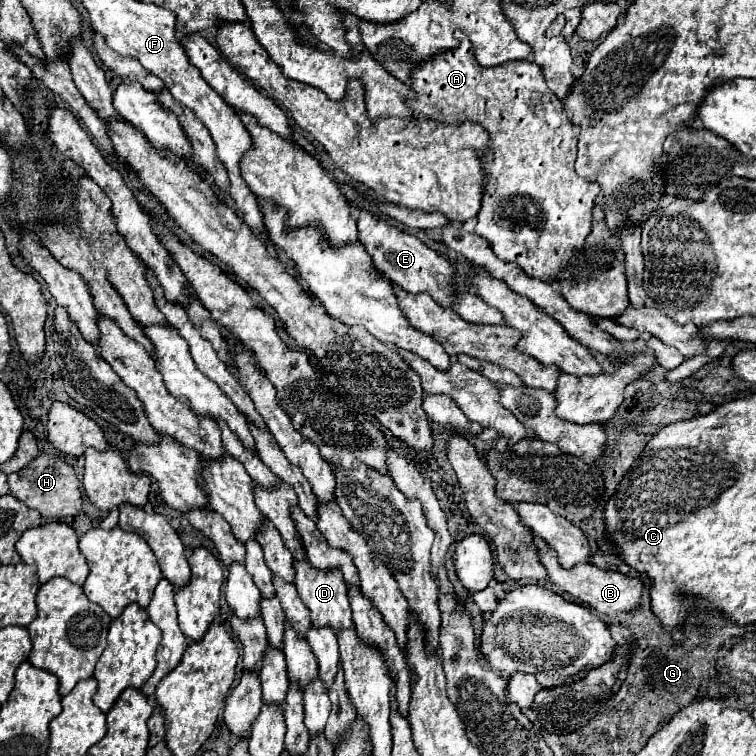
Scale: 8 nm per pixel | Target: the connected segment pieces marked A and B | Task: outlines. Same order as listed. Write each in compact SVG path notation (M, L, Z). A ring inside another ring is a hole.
M461 44L457 50L451 50L451 52L447 52L447 54L439 54L437 58L433 58L431 62L425 62L425 66L419 66L413 74L411 74L411 78L413 78L413 90L417 92L417 98L415 100L411 100L409 102L409 108L417 114L417 116L421 116L421 118L427 118L427 120L439 120L439 122L447 122L447 124L461 124L461 122L475 122L475 124L481 124L489 134L491 134L491 140L493 140L493 148L495 148L495 160L493 160L493 164L487 164L487 172L489 172L489 180L487 180L487 188L485 188L485 194L483 194L483 206L481 206L481 210L479 210L479 214L477 214L477 226L475 226L475 232L479 234L479 236L483 236L489 244L491 244L491 248L493 248L493 252L503 260L503 262L511 262L511 264L515 264L515 266L519 266L521 270L525 270L525 274L531 274L533 278L543 278L545 282L551 282L551 284L557 284L557 274L561 272L561 270L565 270L567 266L569 266L569 260L575 256L575 252L577 250L581 250L581 246L583 246L583 242L585 242L585 238L589 236L589 232L591 232L591 210L593 210L593 204L595 204L595 196L599 194L599 186L597 184L593 184L593 182L587 182L585 178L579 178L577 174L575 174L575 158L577 158L577 136L579 136L579 126L573 126L571 124L571 120L569 120L569 116L567 116L567 112L563 110L563 104L561 104L561 100L545 86L545 78L543 78L543 72L541 72L541 68L535 64L535 62L529 62L529 60L513 60L513 62L505 62L505 64L499 64L499 66L491 66L491 68L485 68L485 66L479 66L479 62L475 62L475 54L473 54L473 50L471 50L471 45ZM519 198L525 198L529 204L527 206L523 206L523 210L521 210L521 214L507 214L505 216L505 208L513 208L515 210L515 202L519 200Z
M535 538L535 544L537 544L537 548L539 548L539 560L541 560L543 566L547 568L551 582L553 582L559 590L571 594L575 600L581 600L583 606L587 606L587 608L591 608L591 610L595 610L595 612L599 612L599 614L611 616L611 618L615 618L615 616L619 616L619 614L625 614L627 610L639 608L641 592L643 592L643 588L645 588L639 578L629 578L629 576L625 576L625 574L621 574L621 572L615 572L615 570L601 570L601 568L593 566L593 564L579 564L579 566L575 566L575 568L571 568L571 570L565 570L565 568L559 564L557 554L553 552L553 548L551 548L545 540Z

